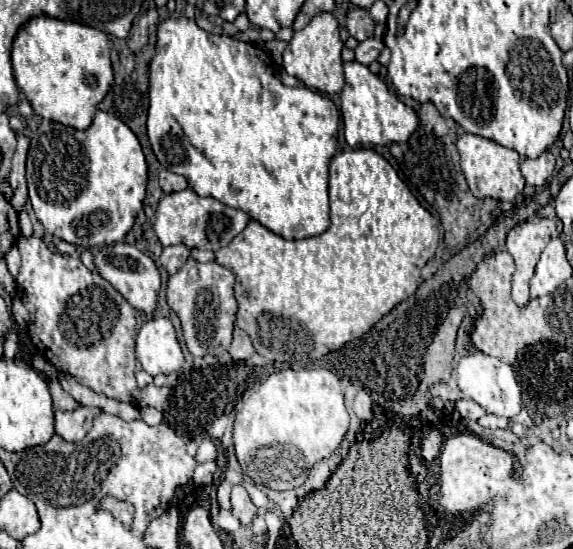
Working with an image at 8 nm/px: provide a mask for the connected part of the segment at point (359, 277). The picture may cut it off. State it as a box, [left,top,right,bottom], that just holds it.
[216,150,438,362]

